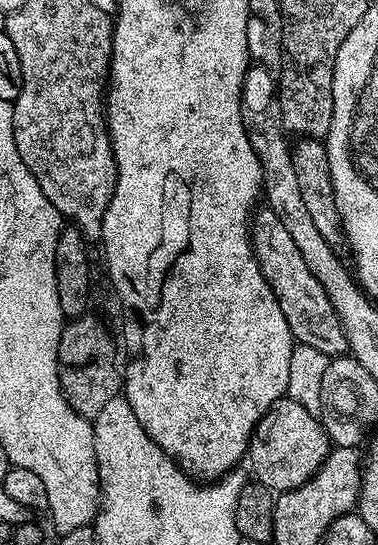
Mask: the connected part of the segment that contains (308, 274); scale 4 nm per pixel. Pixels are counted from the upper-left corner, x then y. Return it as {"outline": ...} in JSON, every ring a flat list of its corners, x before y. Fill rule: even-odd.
{"outline":[[257,208,250,225,250,236,258,267,266,283,270,283,270,291,274,291,274,299,278,299,278,307,282,307,286,323,290,323,293,342,314,347,314,351,330,359,345,356,348,344,342,323,326,291,322,289,322,283,318,283,310,267,306,267,306,259,302,259,302,251,298,251,298,246,290,236,290,231,286,231,282,219,278,219,278,215,274,215,270,208]]}

